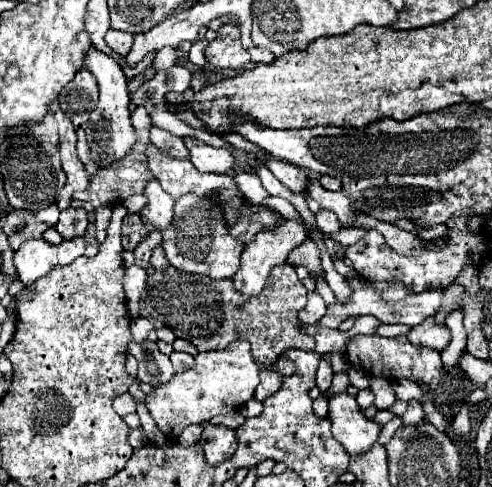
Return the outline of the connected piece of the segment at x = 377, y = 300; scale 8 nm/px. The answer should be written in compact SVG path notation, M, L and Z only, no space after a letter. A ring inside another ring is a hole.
M349 277L349 283L353 287L353 295L345 303L335 301L333 305L327 307L327 313L319 321L315 321L311 325L299 325L297 331L305 333L309 337L315 337L321 327L337 329L341 321L345 321L347 317L357 317L357 315L373 315L373 317L377 317L383 323L405 323L405 325L415 327L415 325L423 323L425 317L437 315L441 311L443 295L445 295L445 289L427 289L427 291L421 291L421 293L413 293L401 281L383 281L383 283L363 285L357 279Z

